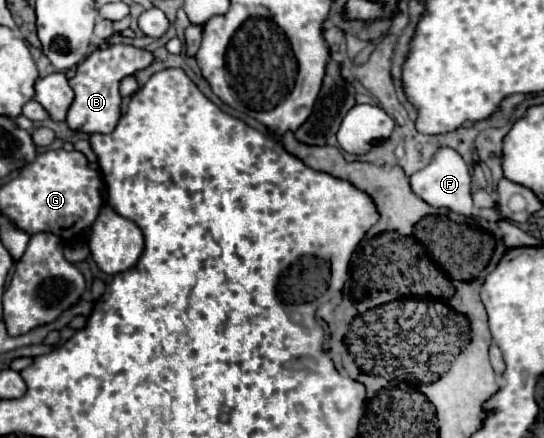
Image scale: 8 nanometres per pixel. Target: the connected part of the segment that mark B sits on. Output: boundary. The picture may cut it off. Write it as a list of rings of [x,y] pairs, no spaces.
[[[114,43],[108,47],[100,47],[88,55],[78,67],[76,75],[70,79],[70,87],[74,91],[74,101],[66,113],[66,123],[74,131],[82,133],[112,133],[118,119],[120,119],[120,81],[128,75],[134,75],[142,67],[150,65],[150,59],[154,55],[146,49],[126,45],[126,43]]]

